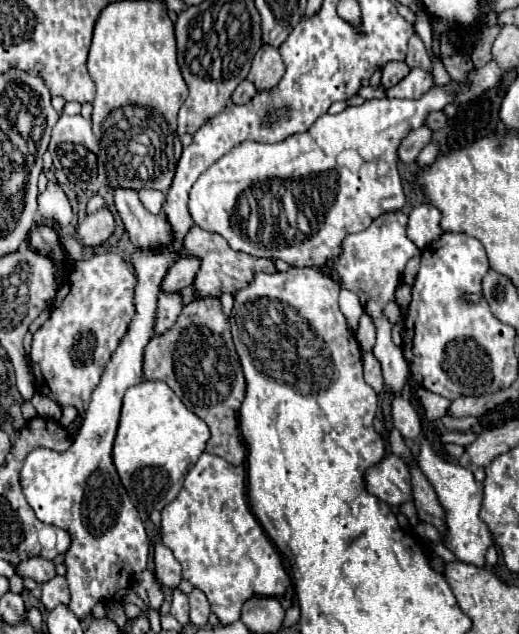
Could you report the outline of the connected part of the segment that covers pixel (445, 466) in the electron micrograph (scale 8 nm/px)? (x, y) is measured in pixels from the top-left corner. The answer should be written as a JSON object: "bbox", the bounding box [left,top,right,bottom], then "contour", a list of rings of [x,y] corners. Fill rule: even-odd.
{"bbox":[421,439,493,561],"contour":[[[427,439],[421,441],[421,457],[423,457],[423,467],[425,467],[425,477],[433,485],[433,489],[439,497],[439,503],[445,511],[445,525],[447,525],[445,537],[457,539],[457,543],[461,547],[483,547],[483,561],[485,561],[485,547],[489,549],[493,545],[493,535],[485,527],[485,523],[481,523],[481,517],[479,517],[481,503],[483,503],[483,483],[475,481],[475,477],[469,469],[443,461],[431,449]],[[461,531],[469,531],[469,537],[465,537],[465,533],[461,533]]]}

